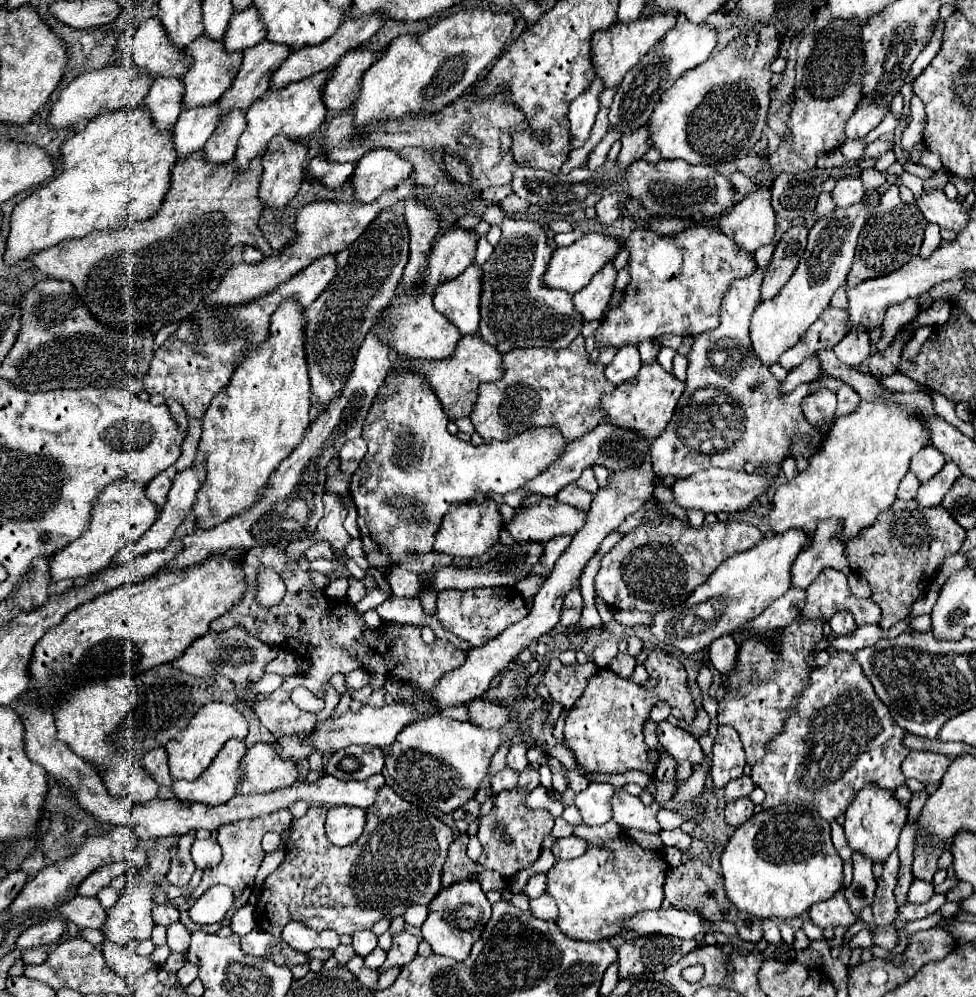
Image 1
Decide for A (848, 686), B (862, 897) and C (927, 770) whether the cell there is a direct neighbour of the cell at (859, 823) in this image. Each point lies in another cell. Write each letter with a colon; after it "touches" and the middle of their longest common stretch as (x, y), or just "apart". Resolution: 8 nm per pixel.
A: touches (862, 788)
B: touches (865, 855)
C: apart

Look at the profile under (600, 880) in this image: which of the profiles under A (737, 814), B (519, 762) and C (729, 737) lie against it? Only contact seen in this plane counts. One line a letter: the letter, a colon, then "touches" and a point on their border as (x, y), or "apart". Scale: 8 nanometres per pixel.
A: apart
B: apart
C: apart

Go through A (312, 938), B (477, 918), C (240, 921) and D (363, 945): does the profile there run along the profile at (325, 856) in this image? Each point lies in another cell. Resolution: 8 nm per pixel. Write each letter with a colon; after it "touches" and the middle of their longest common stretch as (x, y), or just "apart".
A: touches (308, 927)
B: touches (435, 897)
C: touches (255, 917)
D: touches (360, 930)

